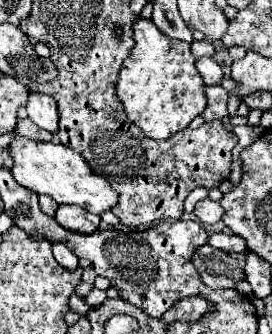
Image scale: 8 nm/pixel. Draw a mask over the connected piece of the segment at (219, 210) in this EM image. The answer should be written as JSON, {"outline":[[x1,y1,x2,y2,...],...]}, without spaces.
{"outline":[[201,199,201,201,195,205,193,213,197,215,197,219,199,219,199,221,203,221,203,223,211,225,211,223,217,223,217,221,223,217,223,207,221,207,217,201]]}

